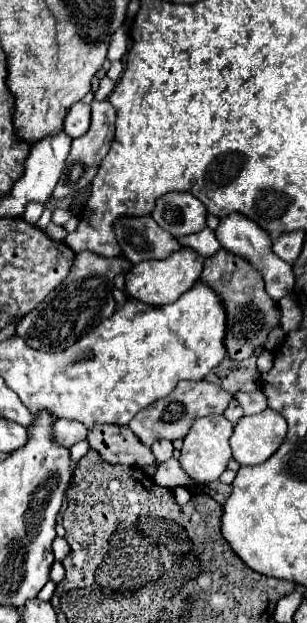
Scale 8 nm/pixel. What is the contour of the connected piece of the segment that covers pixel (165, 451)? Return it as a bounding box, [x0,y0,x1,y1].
[151,439,173,463]

